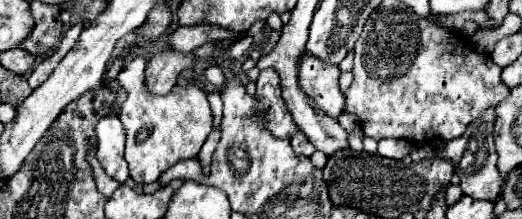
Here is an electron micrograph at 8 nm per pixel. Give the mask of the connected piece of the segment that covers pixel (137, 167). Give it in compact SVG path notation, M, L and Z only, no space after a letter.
M137 56L120 70L118 84L128 92L126 102L120 106L118 118L126 130L126 162L130 176L138 184L158 180L158 176L184 158L196 158L204 140L212 132L212 110L208 98L196 86L176 86L166 96L151 94L146 90L147 61Z

